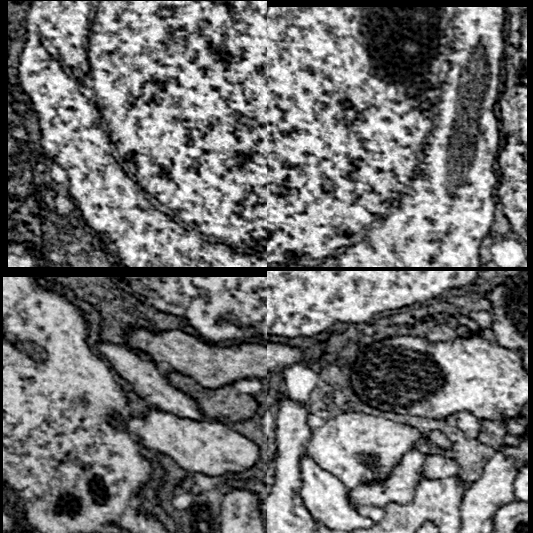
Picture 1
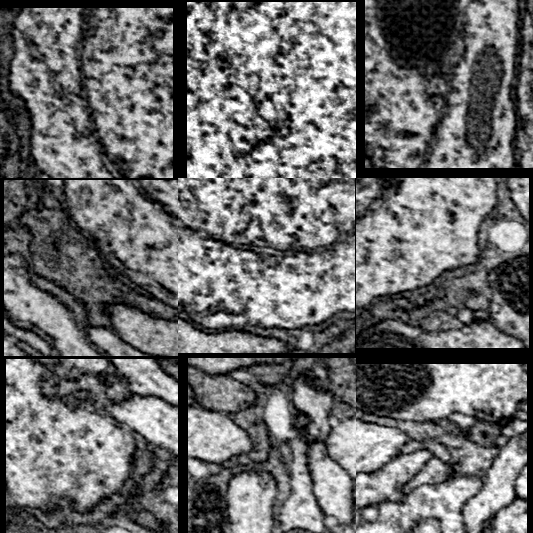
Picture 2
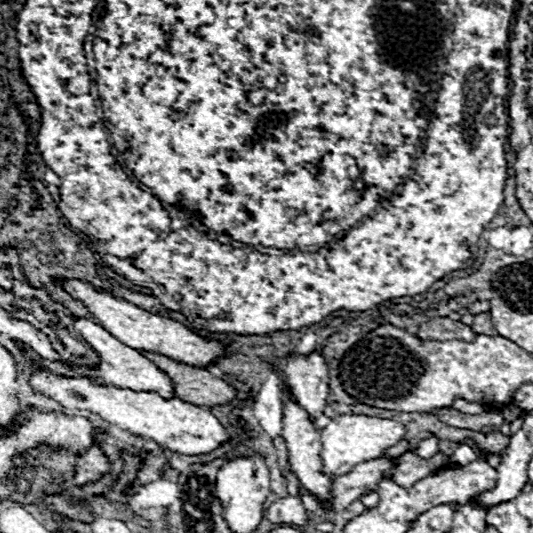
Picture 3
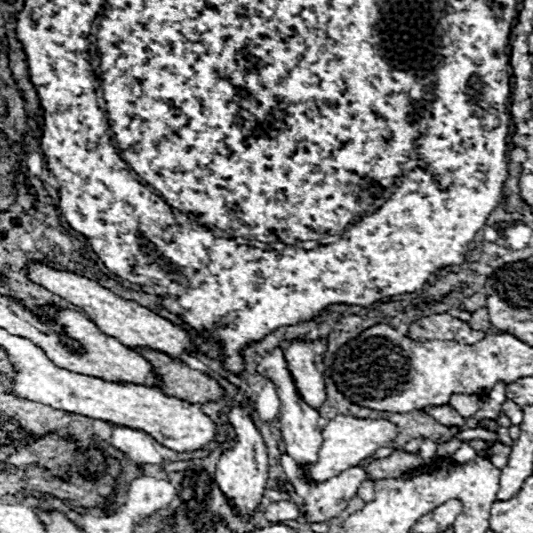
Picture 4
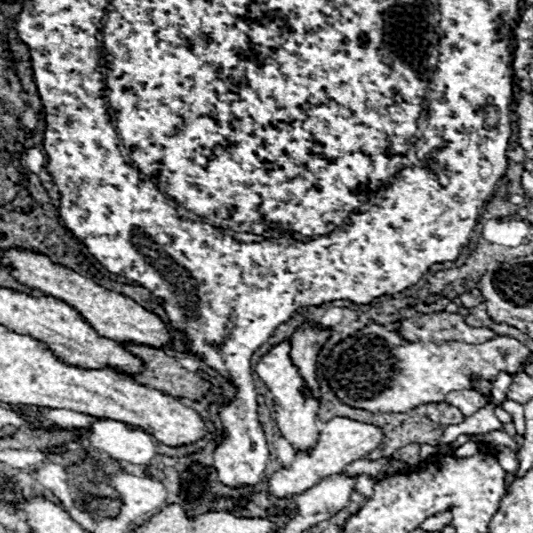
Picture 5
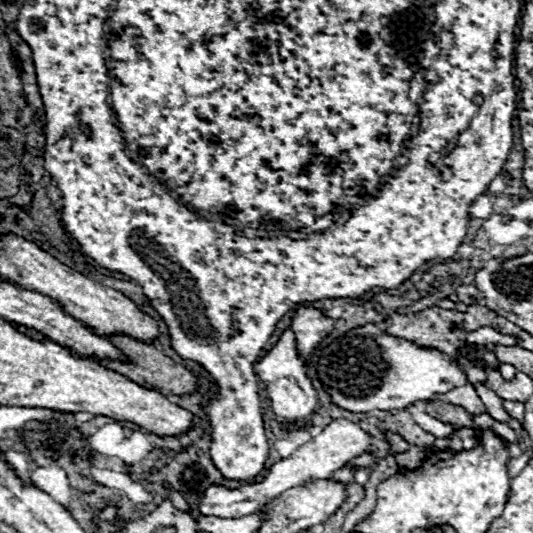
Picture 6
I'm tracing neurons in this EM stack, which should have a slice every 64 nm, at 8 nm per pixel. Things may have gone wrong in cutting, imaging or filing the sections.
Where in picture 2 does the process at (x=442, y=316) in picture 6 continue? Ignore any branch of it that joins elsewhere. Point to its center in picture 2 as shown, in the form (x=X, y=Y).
(x=441, y=320)

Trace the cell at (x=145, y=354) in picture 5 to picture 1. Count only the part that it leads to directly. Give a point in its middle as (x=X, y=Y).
(x=226, y=404)

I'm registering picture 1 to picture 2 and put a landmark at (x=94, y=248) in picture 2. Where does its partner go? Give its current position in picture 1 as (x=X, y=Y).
(x=97, y=246)

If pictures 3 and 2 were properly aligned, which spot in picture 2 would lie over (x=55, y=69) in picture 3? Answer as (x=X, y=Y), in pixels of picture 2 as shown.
(x=50, y=77)

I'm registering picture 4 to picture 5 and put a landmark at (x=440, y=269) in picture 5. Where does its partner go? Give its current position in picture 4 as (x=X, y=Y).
(x=440, y=269)

